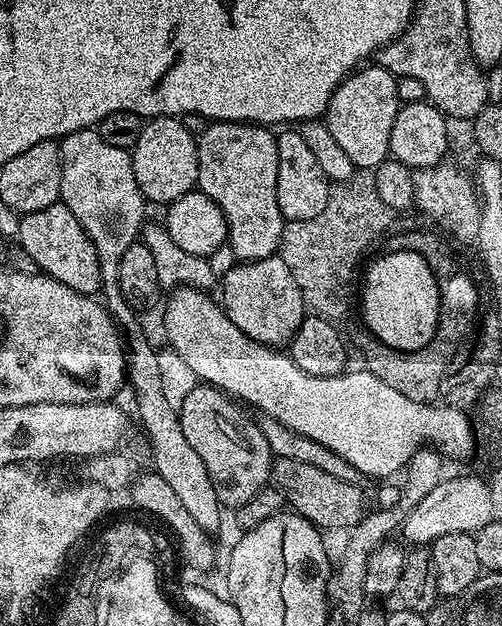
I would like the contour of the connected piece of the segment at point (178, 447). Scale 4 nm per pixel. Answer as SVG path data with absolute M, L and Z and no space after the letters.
M82 129L62 138L59 141L59 158L61 159L61 204L69 207L73 215L77 215L77 223L85 227L85 235L93 243L97 251L97 263L101 267L102 296L105 298L108 313L115 319L122 336L125 338L127 367L126 380L135 388L135 405L139 408L139 421L147 432L147 441L151 444L151 461L153 472L161 475L169 488L181 499L185 511L193 515L197 527L201 527L208 535L218 534L221 527L221 508L219 491L214 479L205 471L205 463L201 463L201 455L189 447L189 439L185 439L185 431L181 431L178 412L171 409L171 401L167 398L167 389L163 386L163 369L159 366L159 357L138 321L136 310L121 295L119 272L121 271L121 255L136 244L141 230L144 228L143 205L145 198L141 187L137 187L137 175L133 175L133 163L130 152L121 147L113 147L113 143L105 143L101 135L94 129Z

